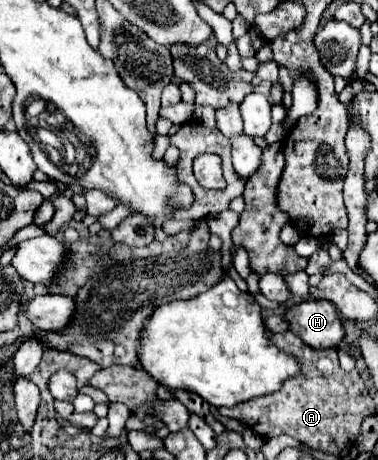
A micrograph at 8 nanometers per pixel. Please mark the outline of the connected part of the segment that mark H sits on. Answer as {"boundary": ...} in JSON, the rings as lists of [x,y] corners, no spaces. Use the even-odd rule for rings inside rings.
{"boundary":[[[302,301],[288,309],[286,319],[290,321],[292,331],[314,349],[338,347],[344,339],[342,317],[330,301]]]}

